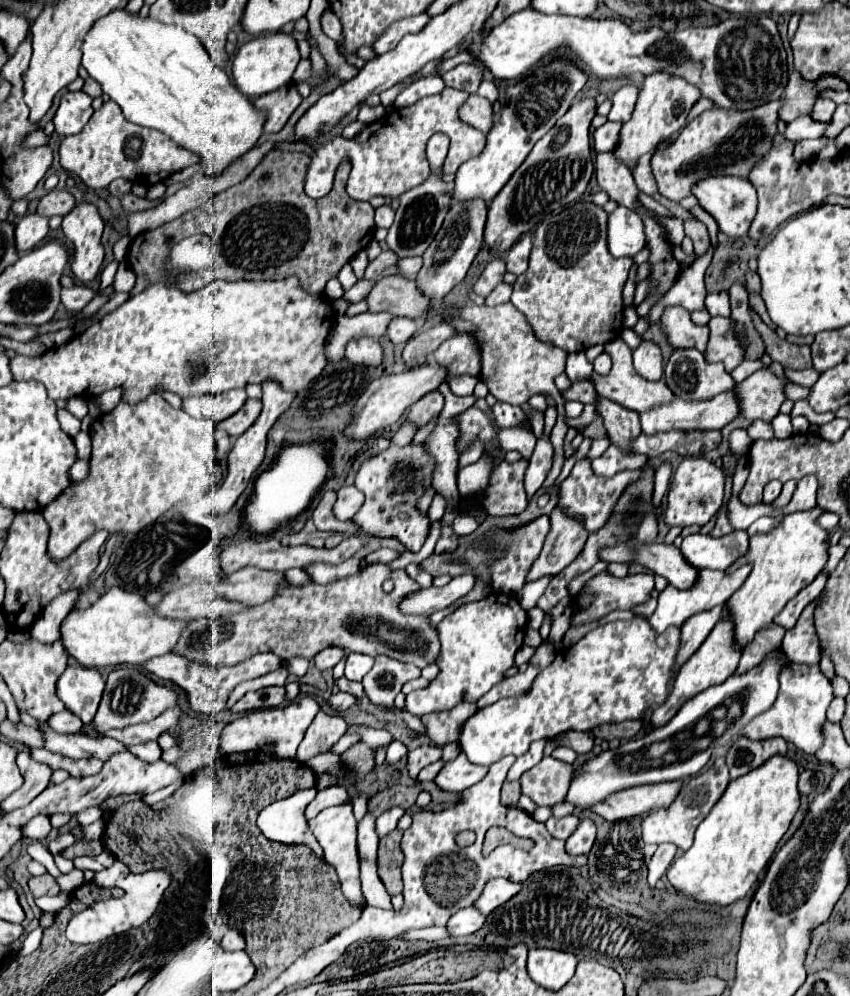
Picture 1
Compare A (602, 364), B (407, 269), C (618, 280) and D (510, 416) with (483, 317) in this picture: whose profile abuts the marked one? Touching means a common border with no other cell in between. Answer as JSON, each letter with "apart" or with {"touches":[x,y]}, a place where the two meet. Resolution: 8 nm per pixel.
{"A":"apart","B":"apart","C":{"touches":[533,331]},"D":{"touches":[507,403]}}

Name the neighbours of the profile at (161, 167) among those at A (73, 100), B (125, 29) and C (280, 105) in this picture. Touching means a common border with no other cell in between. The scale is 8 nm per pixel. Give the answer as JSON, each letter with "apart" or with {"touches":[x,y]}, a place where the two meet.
{"A":{"touches":[83,127]},"B":{"touches":[154,129]},"C":"apart"}

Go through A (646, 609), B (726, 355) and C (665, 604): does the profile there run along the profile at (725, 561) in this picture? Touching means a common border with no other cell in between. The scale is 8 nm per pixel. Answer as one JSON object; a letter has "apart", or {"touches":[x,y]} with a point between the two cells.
{"A":"apart","B":"apart","C":{"touches":[712,569]}}

